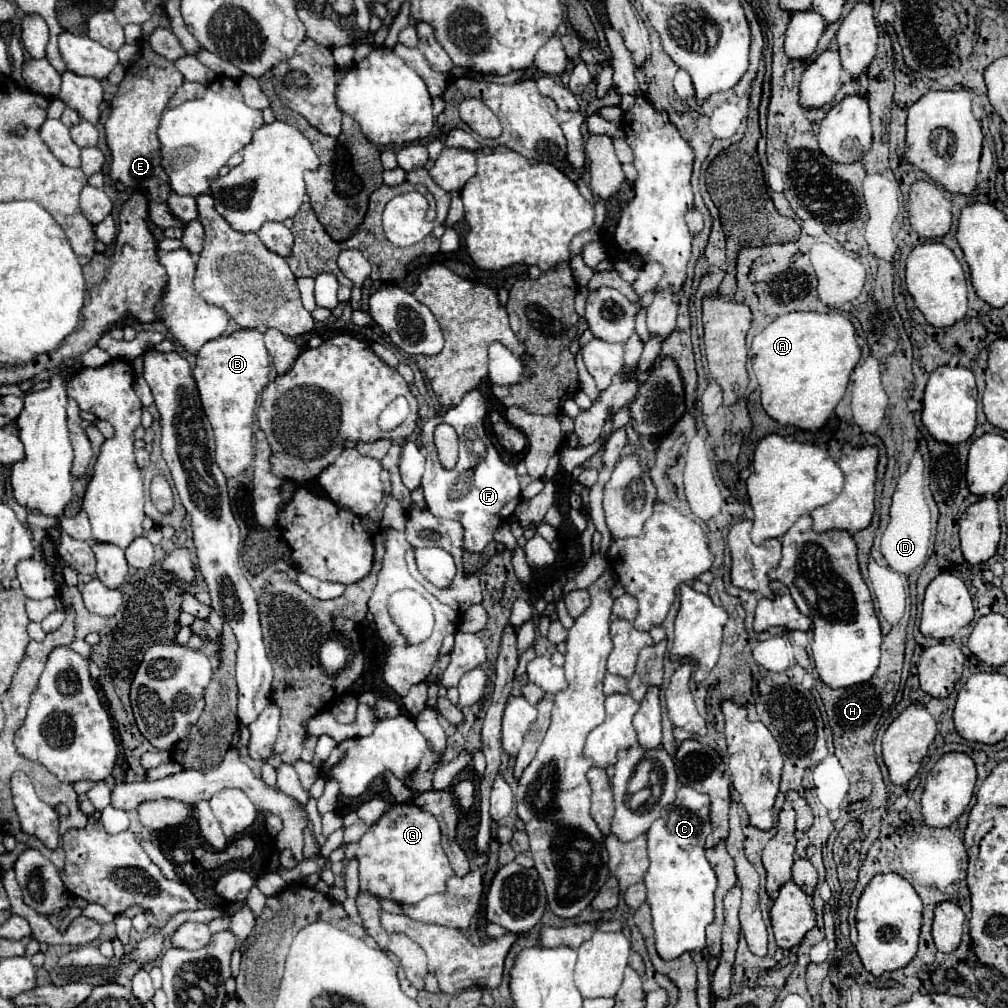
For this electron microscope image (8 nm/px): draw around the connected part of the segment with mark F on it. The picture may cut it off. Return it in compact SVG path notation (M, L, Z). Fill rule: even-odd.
M471 390L463 396L461 404L449 408L443 416L427 420L421 430L421 446L427 452L427 466L421 482L425 504L433 516L461 522L461 526L465 528L463 546L471 552L485 550L485 546L493 540L497 526L515 512L515 506L521 500L521 486L517 480L515 465L503 462L495 446L491 444L485 432L485 414L485 398L479 394L479 390ZM441 422L451 424L459 436L459 462L453 470L441 468L433 444L433 430Z

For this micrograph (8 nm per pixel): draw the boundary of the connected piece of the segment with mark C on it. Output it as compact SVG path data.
M681 786L677 790L675 802L671 806L665 806L661 810L661 816L647 830L647 850L649 850L651 866L645 872L645 886L647 886L647 900L651 904L655 944L657 944L657 952L663 960L673 960L673 958L681 956L683 952L703 950L705 948L705 928L715 920L713 892L717 888L717 876L705 858L705 846L703 846L705 836L711 832L709 810L711 810L709 796L697 792L689 786Z

